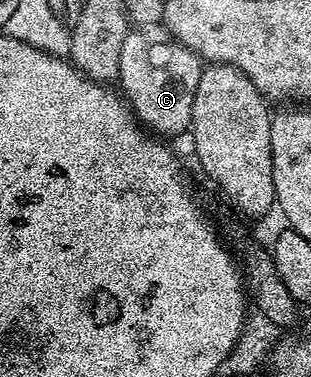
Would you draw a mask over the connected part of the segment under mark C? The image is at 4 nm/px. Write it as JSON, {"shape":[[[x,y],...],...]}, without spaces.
{"shape":[[[163,24],[141,25],[128,32],[122,43],[121,58],[118,59],[118,89],[124,100],[128,102],[128,107],[136,116],[136,120],[144,126],[147,132],[164,139],[172,139],[168,137],[182,132],[183,129],[185,132],[190,126],[191,107],[201,70],[201,58],[190,52],[185,45],[179,44]]]}

